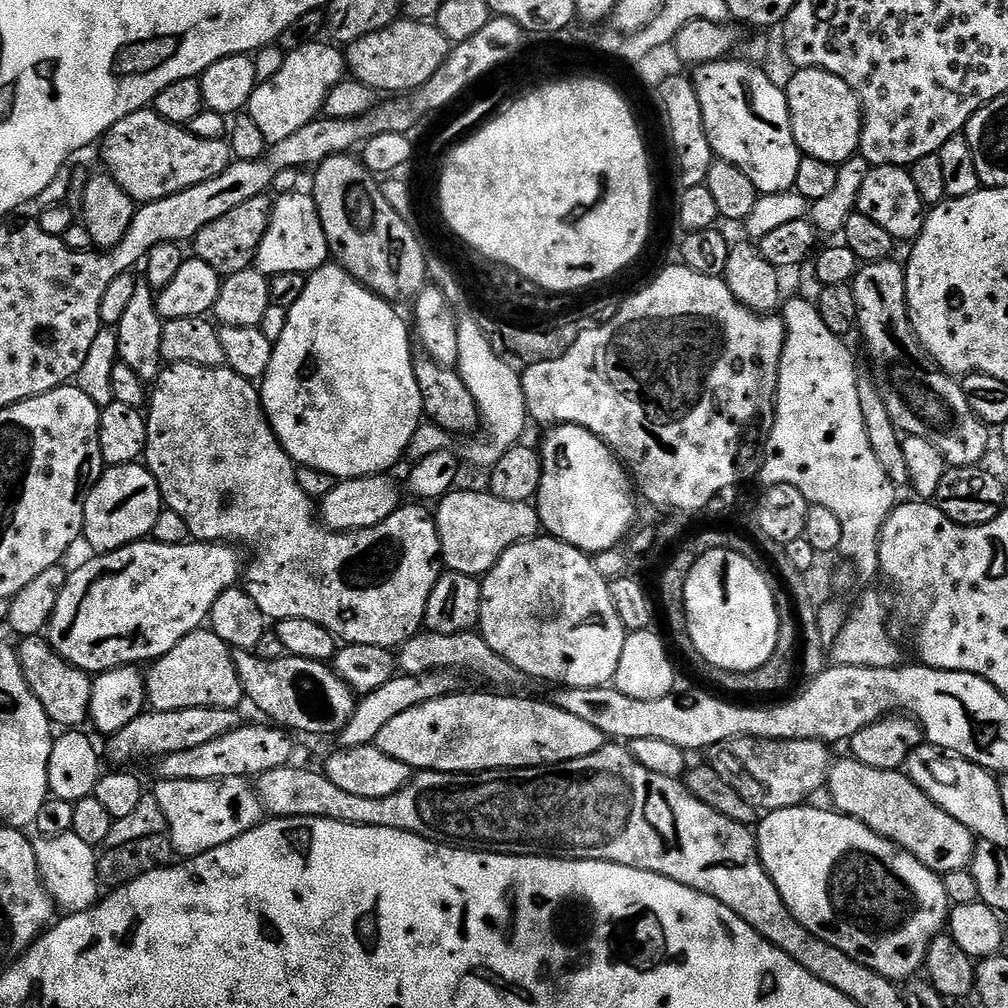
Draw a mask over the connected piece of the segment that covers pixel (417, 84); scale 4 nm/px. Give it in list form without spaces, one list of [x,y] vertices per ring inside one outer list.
[[[398,19],[395,20],[390,26],[386,26],[382,30],[378,30],[374,34],[366,34],[366,38],[358,38],[354,43],[347,45],[346,48],[346,68],[350,71],[351,79],[361,80],[366,87],[375,90],[380,94],[412,94],[415,93],[418,89],[421,88],[426,82],[430,82],[430,78],[434,78],[434,74],[438,70],[438,66],[442,66],[442,62],[448,59],[448,53],[450,51],[450,43],[447,37],[443,35],[436,27],[435,23],[425,22],[423,19]]]

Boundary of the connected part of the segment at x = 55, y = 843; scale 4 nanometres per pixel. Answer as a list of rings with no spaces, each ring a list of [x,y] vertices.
[[[64,830],[61,836],[48,836],[45,840],[33,839],[32,849],[40,871],[40,881],[57,909],[65,908],[63,911],[71,914],[84,912],[96,903],[101,895],[102,885],[96,872],[98,852],[93,845],[82,842],[82,838],[78,838],[70,830]]]

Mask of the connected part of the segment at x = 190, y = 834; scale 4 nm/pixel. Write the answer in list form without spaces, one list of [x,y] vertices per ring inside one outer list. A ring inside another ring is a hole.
[[[243,776],[226,778],[225,780],[165,780],[159,781],[160,785],[154,788],[154,793],[162,811],[166,816],[168,841],[172,844],[172,851],[177,857],[187,858],[197,856],[206,850],[214,850],[214,846],[222,846],[242,834],[246,830],[256,827],[265,819],[266,809],[260,803],[260,798],[255,787],[252,788]]]

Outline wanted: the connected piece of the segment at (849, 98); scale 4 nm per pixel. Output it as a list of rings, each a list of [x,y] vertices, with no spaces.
[[[796,68],[793,73],[786,83],[786,91],[794,142],[804,156],[844,166],[860,150],[860,135],[864,129],[860,99],[849,84],[824,68]]]

